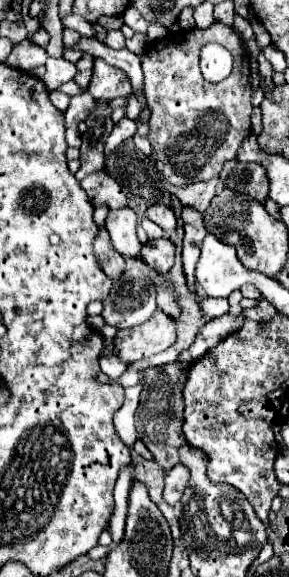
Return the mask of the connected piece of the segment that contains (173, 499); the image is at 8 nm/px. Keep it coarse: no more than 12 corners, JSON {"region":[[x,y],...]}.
{"region":[[176,464],[164,480],[164,500],[180,502],[188,470]]}

